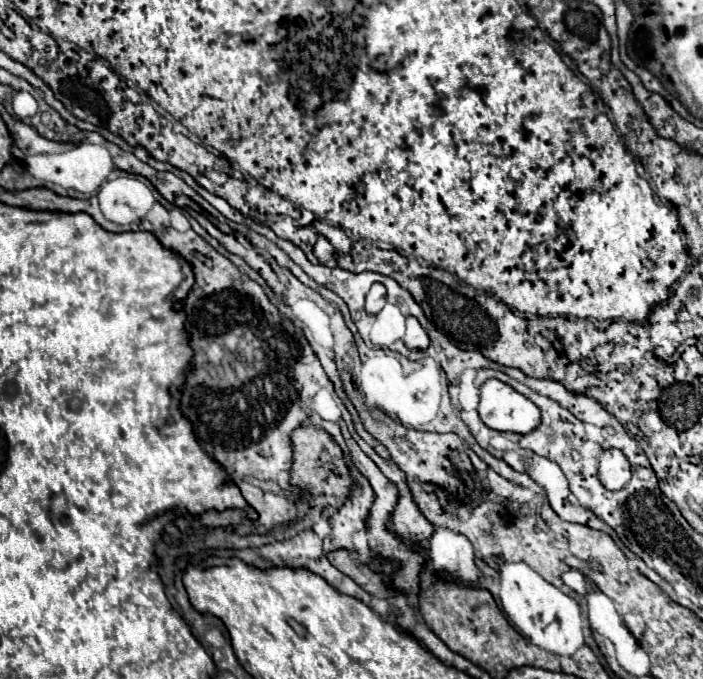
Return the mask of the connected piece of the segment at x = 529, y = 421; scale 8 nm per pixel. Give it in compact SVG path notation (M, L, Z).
M496 378L486 380L480 386L478 414L488 428L498 432L530 434L542 422L534 402Z

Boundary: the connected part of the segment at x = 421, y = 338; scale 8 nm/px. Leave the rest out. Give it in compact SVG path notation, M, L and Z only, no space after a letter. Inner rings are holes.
M414 316L406 318L406 334L402 340L410 350L426 350L430 344L426 330L420 326L420 322Z

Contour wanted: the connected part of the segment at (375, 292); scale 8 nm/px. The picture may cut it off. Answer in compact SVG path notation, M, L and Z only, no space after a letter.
M374 284L366 296L366 312L378 314L386 304L386 288L382 284Z

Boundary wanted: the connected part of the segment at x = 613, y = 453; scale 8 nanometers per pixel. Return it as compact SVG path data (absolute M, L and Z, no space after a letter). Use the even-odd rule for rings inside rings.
M604 450L600 454L600 468L598 468L598 476L600 482L608 488L608 490L622 490L632 476L632 468L630 462L626 460L626 456L620 450Z

